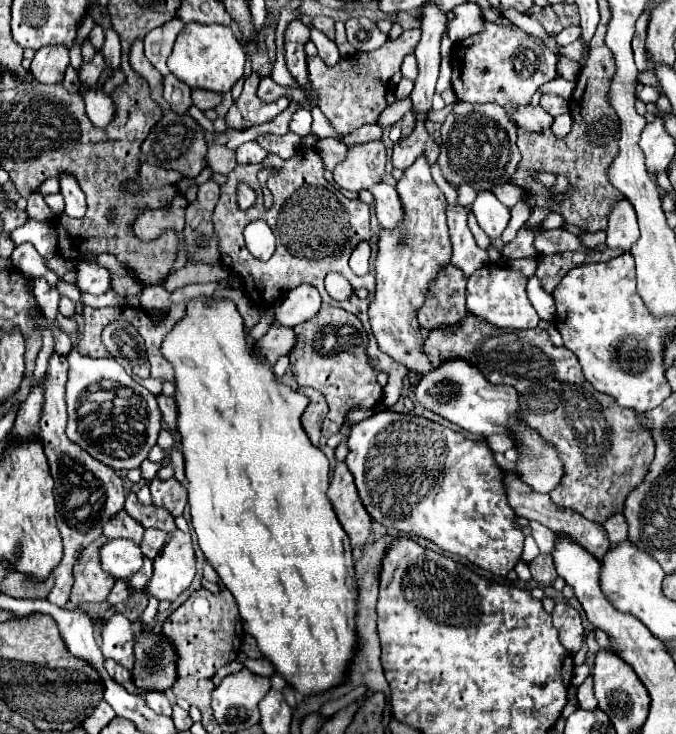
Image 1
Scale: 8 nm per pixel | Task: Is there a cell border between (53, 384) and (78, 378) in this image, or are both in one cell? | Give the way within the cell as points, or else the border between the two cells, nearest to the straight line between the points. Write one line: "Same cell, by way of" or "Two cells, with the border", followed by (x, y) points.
Two cells, with the border (75, 347), (67, 356), (68, 378), (65, 400), (68, 424), (66, 433), (75, 444), (79, 444), (85, 452), (88, 452), (93, 457)

